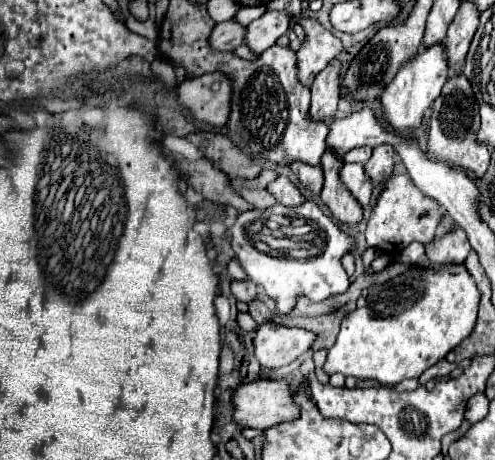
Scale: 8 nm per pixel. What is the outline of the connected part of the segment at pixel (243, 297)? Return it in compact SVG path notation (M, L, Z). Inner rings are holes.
M231 280L231 294L241 302L251 302L255 294L259 294L259 286L251 280Z

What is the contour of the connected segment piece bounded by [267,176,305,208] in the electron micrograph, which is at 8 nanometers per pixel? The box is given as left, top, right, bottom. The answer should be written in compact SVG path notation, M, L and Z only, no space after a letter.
M279 176L277 180L273 180L273 182L267 186L267 190L269 190L269 192L277 198L277 202L283 204L283 206L295 208L295 206L299 206L299 204L305 202L305 198L303 198L303 194L299 192L299 188L293 186L291 180L285 178L285 176Z

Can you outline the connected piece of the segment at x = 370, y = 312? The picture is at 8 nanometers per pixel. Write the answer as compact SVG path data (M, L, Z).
M447 264L439 270L435 270L433 266L419 266L407 270L395 280L369 288L367 302L367 306L357 308L343 318L341 332L327 354L323 370L329 376L339 372L343 376L353 376L355 380L373 380L383 388L393 388L401 380L419 378L427 368L445 358L449 350L453 350L471 334L471 328L475 328L477 320L479 290L475 288L475 282L469 276L465 264L455 264L455 268L453 264Z

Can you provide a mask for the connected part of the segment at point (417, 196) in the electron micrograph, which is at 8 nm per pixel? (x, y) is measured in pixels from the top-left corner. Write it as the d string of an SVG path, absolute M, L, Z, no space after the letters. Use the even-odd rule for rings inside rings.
M405 174L391 176L367 220L367 230L365 230L367 244L373 248L381 248L389 254L401 252L415 240L429 244L435 236L435 228L441 222L441 214L443 214L441 206L435 200L421 194L409 176L405 176Z

